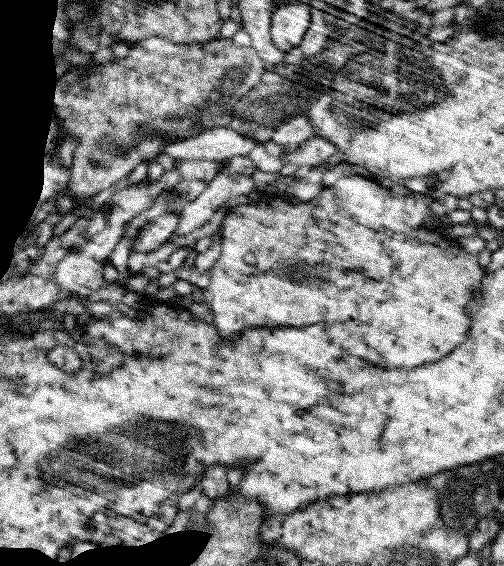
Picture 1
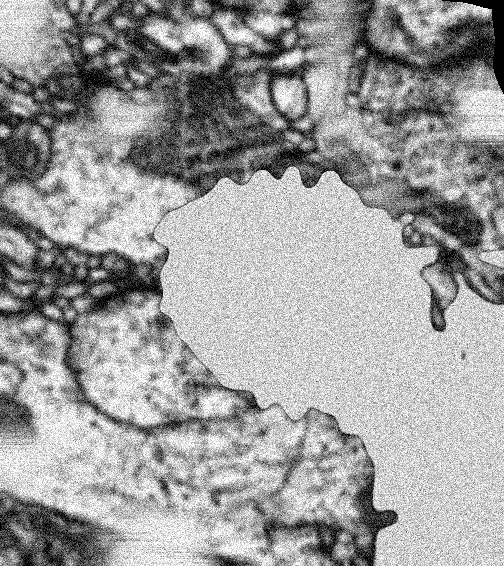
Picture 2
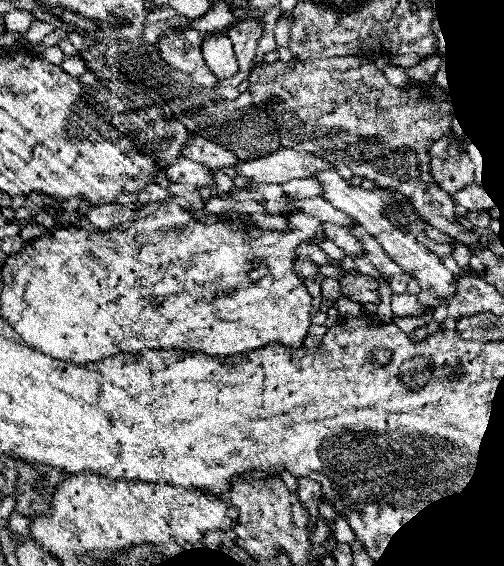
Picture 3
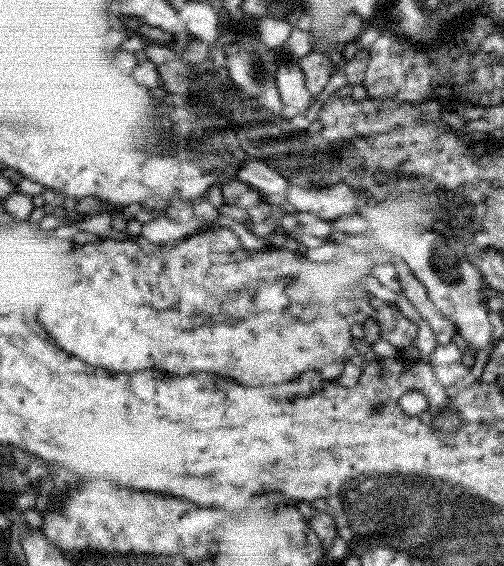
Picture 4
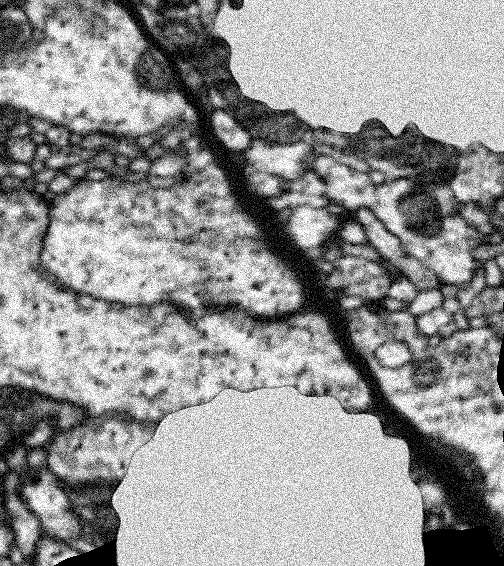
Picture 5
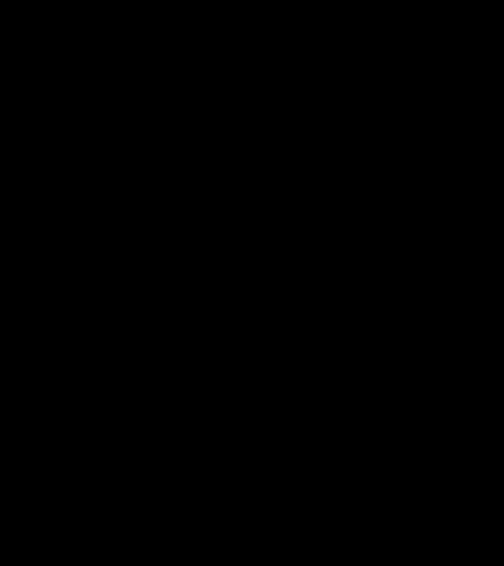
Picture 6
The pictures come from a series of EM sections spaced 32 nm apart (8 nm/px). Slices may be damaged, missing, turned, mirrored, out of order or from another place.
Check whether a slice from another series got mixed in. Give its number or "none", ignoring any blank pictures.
none

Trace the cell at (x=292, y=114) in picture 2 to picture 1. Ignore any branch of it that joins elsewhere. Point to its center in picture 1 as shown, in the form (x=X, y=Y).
(x=289, y=23)

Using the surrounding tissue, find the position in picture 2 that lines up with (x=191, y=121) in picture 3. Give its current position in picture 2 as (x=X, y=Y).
(x=257, y=161)

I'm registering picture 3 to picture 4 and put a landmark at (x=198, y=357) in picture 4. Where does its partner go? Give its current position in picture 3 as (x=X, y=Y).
(x=161, y=337)

